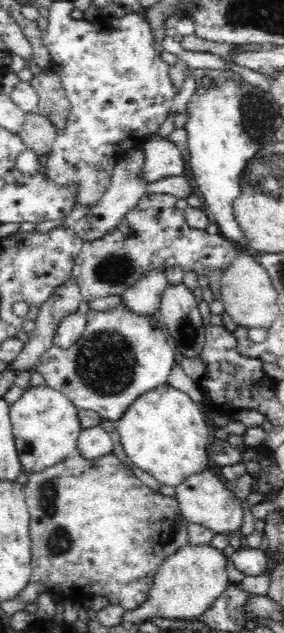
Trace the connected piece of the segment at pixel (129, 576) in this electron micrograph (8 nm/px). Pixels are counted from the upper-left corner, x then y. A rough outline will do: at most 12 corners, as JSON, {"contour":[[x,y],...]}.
{"contour":[[114,453],[29,475],[30,581],[148,598],[178,501]]}

